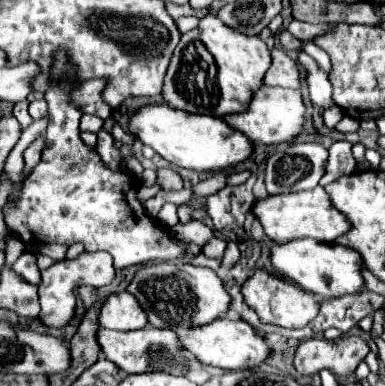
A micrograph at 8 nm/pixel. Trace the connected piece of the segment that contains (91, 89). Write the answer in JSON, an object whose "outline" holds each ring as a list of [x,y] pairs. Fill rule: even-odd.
{"outline":[[[85,80],[71,92],[71,104],[77,106],[85,114],[95,114],[99,118],[109,118],[111,108],[101,100],[101,88],[105,80]]]}

